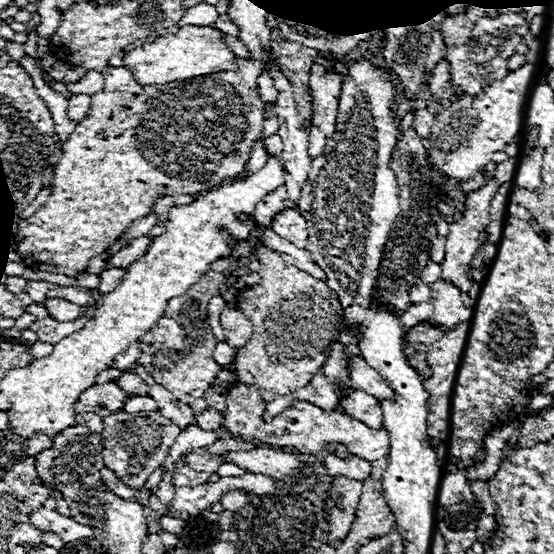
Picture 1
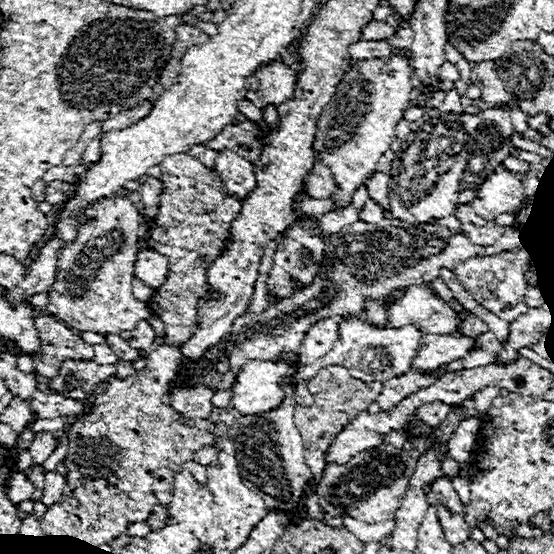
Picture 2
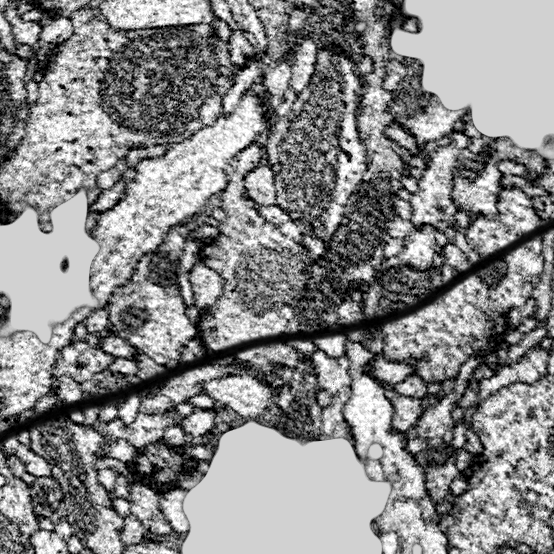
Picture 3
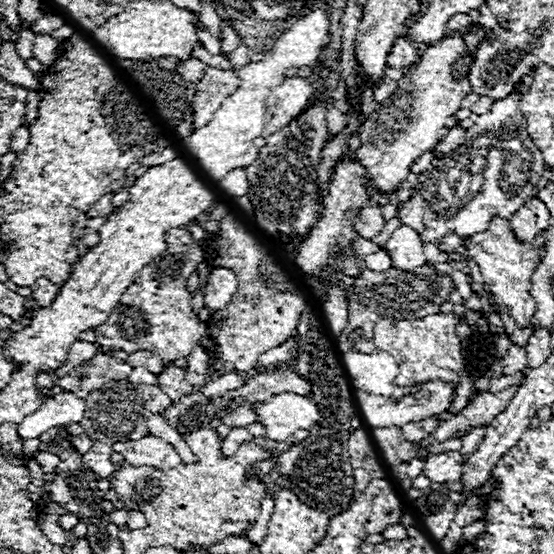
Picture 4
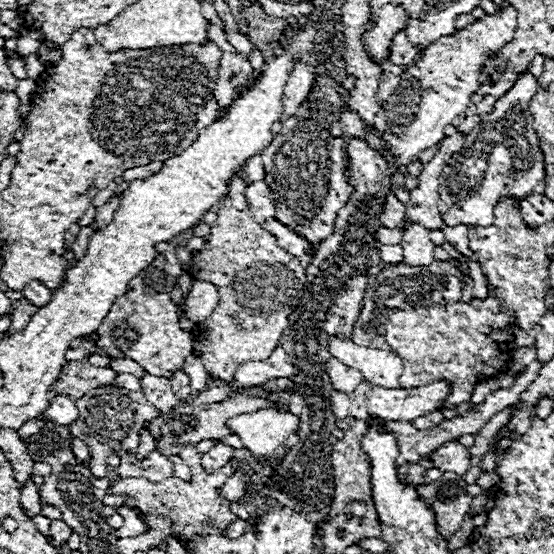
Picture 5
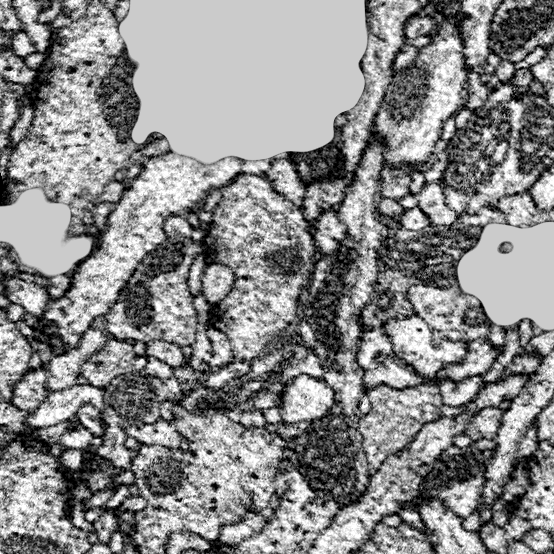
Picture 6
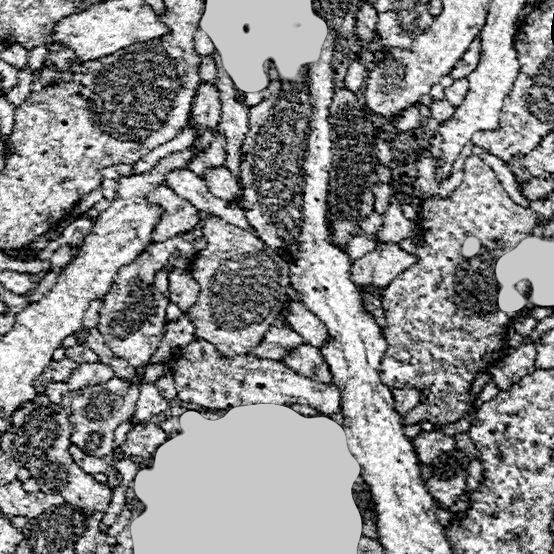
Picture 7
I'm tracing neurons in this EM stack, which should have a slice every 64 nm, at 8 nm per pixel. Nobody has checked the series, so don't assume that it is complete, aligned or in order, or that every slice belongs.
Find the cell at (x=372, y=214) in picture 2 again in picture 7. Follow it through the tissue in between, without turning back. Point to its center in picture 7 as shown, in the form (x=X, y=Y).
(x=358, y=246)

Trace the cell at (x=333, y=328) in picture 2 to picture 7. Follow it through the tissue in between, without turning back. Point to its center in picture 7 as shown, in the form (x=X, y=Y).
(x=307, y=361)

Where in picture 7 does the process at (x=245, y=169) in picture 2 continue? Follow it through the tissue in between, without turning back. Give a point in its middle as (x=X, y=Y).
(x=222, y=183)

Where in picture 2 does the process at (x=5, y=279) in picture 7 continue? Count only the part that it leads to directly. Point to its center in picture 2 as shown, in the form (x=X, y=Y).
(x=8, y=273)

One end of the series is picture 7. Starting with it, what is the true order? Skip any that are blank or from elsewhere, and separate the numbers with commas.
7, 1, 3, 5, 4, 6, 2

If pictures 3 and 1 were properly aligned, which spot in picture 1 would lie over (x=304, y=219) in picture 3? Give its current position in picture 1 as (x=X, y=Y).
(x=339, y=263)

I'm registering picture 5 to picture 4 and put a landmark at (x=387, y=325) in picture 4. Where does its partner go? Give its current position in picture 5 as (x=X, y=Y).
(x=399, y=317)

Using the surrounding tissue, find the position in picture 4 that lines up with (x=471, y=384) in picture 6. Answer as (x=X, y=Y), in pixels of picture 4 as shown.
(x=438, y=420)

